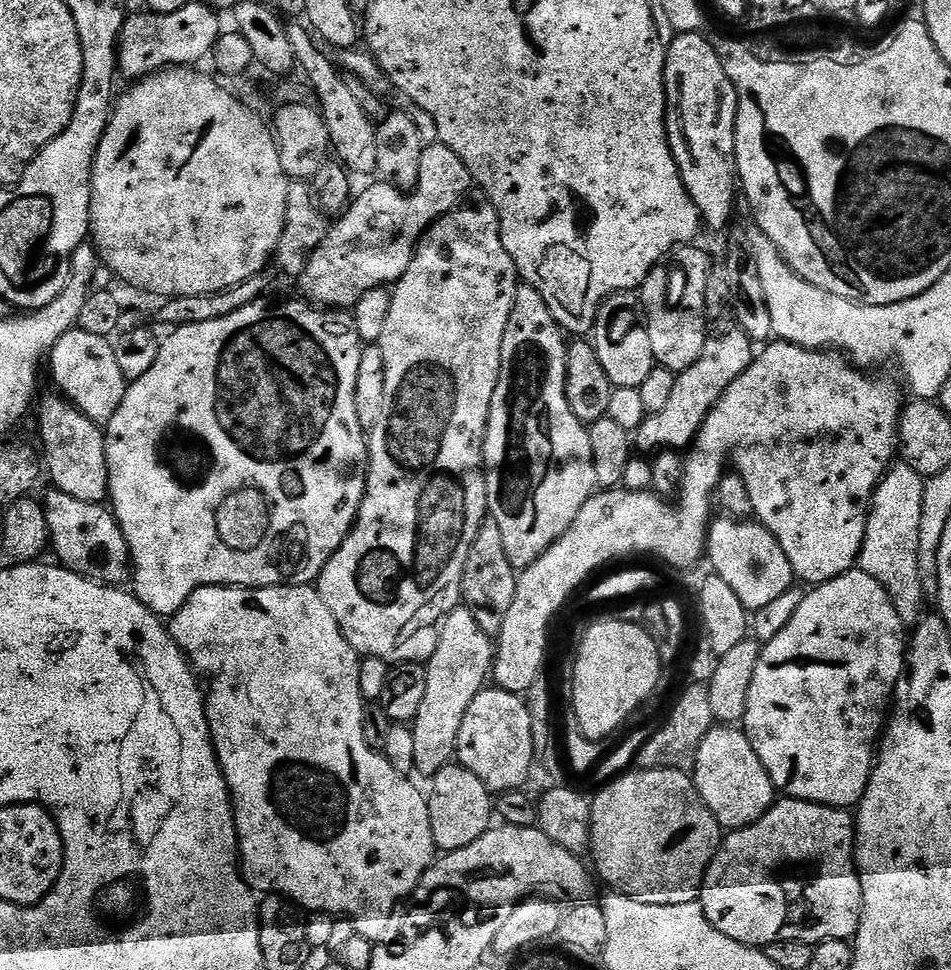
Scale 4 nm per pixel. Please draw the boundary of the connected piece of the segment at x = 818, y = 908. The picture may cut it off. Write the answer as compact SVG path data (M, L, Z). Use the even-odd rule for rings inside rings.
M777 799L768 812L762 814L762 818L758 818L745 828L729 831L723 837L716 855L712 857L712 861L708 863L708 869L704 871L703 881L698 889L698 902L710 922L710 926L714 926L714 930L722 930L722 934L726 934L726 938L734 938L734 942L742 942L752 948L763 950L770 942L782 942L783 940L797 940L813 946L827 940L851 941L858 930L860 911L862 910L862 886L860 885L860 873L856 870L855 842L856 830L851 811L843 808L831 808L829 804L815 804L809 800Z

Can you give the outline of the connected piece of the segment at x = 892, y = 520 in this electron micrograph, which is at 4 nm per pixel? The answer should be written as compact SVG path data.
M896 462L889 467L876 485L876 492L872 495L870 511L868 513L868 525L864 535L864 544L860 547L858 557L859 571L870 574L886 590L886 594L892 599L894 610L898 610L900 621L906 626L915 625L920 618L923 606L926 606L924 591L918 580L918 526L922 515L922 494L924 493L925 477L918 475L910 465Z

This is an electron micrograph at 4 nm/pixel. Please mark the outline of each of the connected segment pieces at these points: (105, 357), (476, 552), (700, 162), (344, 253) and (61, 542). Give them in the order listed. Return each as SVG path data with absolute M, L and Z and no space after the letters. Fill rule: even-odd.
M77 326L70 332L64 332L62 338L56 340L56 345L47 357L46 368L47 366L52 371L53 382L60 387L57 388L59 395L95 424L108 425L118 406L122 406L126 381L114 359L111 339L98 334L86 334L86 330Z
M486 518L478 526L478 534L474 534L474 542L466 554L466 566L460 583L463 607L474 614L474 622L478 622L482 631L489 634L499 633L506 610L514 600L517 579L517 569L512 567L510 558L506 558L506 546L502 546L502 530L498 530L498 522Z
M681 32L671 38L673 40L667 45L664 57L664 93L668 99L664 121L668 127L668 145L674 154L682 182L694 206L698 206L701 221L707 227L709 224L713 233L720 234L733 223L736 196L738 200L738 94L722 62L718 62L718 54L709 37L704 37L700 32Z
M434 143L427 145L422 154L422 164L418 170L418 182L411 192L403 192L383 182L375 182L360 197L349 203L344 209L340 220L329 227L326 238L312 252L308 259L308 265L298 277L298 283L305 297L317 306L323 306L328 310L348 310L356 305L367 291L374 288L383 288L402 278L412 261L412 255L416 253L416 245L422 235L421 229L404 228L408 220L416 224L431 225L449 212L457 211L460 199L468 192L468 187L473 187L474 181L466 170L462 158L454 154L454 150L447 148L445 144Z
M55 488L49 489L46 498L42 500L46 522L50 533L54 552L60 556L69 556L66 567L71 572L77 572L97 580L100 584L123 585L130 576L130 564L127 559L108 560L108 556L124 556L128 551L128 544L120 529L120 523L112 515L111 509L105 505L82 502L73 498L65 491Z

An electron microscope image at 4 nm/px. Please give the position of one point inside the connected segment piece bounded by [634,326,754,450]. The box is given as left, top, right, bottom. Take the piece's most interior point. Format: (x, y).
(699, 388)

